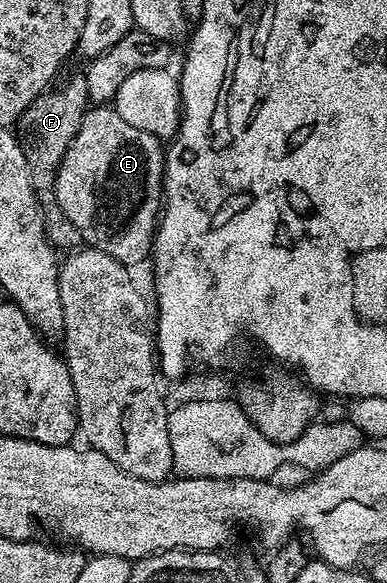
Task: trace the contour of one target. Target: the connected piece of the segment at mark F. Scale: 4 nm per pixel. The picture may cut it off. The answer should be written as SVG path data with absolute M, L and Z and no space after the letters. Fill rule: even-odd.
M79 73L72 79L61 83L37 96L29 105L29 109L25 109L25 113L19 118L17 124L17 138L25 153L25 161L29 165L29 177L35 190L35 196L38 197L39 205L43 209L43 221L47 225L47 239L51 242L52 247L67 253L78 248L84 242L84 238L65 217L59 204L55 202L55 182L61 161L73 137L77 137L77 129L81 129L83 116L89 110L89 100L86 74Z

